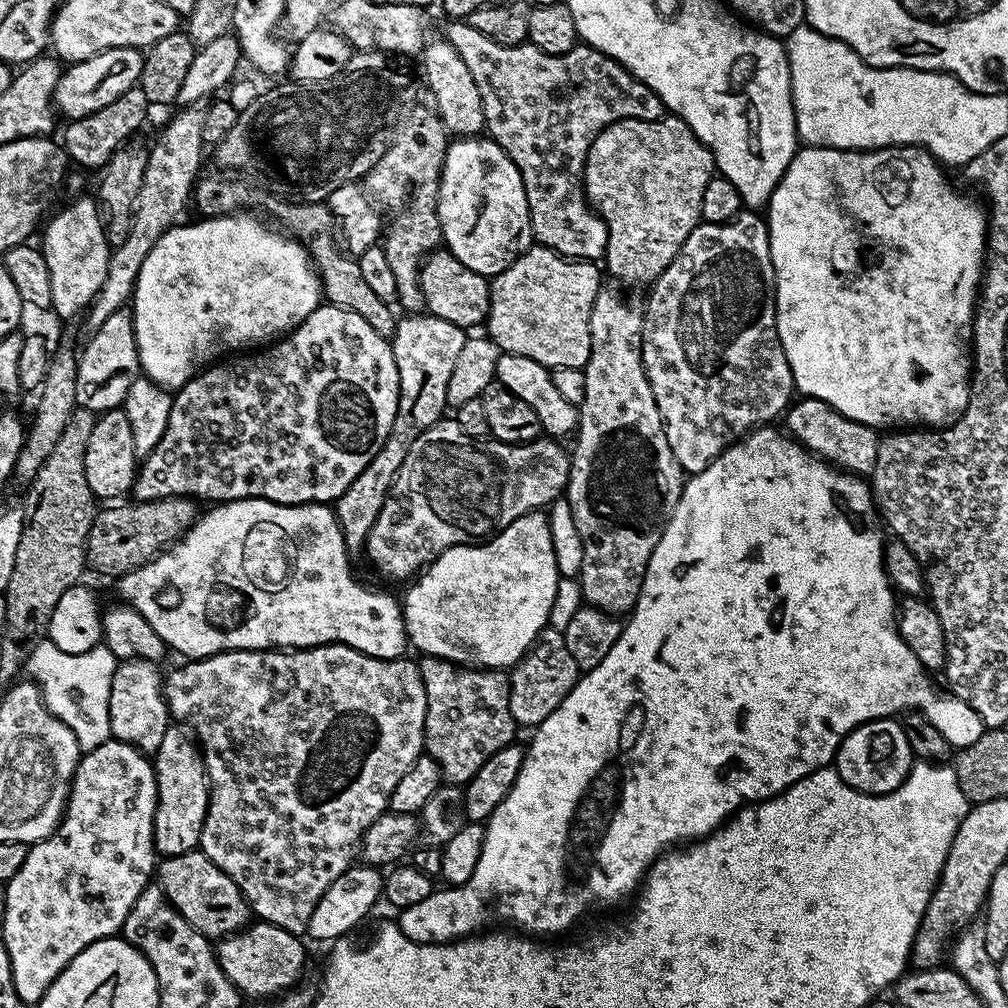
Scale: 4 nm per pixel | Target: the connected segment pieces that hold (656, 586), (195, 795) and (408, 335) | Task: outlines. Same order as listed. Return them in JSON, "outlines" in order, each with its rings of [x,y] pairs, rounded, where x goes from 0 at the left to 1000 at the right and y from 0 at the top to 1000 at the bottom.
{"outlines":[[[[751,423],[745,429],[735,433],[729,440],[723,440],[717,448],[712,450],[712,454],[708,454],[702,459],[700,466],[682,473],[677,490],[673,494],[673,502],[669,502],[669,510],[665,514],[657,534],[653,534],[653,542],[649,542],[649,550],[645,550],[645,558],[641,562],[641,569],[635,582],[635,588],[630,601],[622,612],[622,615],[624,614],[623,619],[621,615],[621,618],[615,624],[613,637],[609,637],[609,641],[605,641],[605,649],[601,649],[601,653],[597,653],[597,657],[593,657],[593,661],[589,661],[589,665],[576,670],[571,680],[565,685],[565,688],[562,688],[562,692],[554,700],[554,704],[550,704],[550,708],[546,708],[527,727],[527,730],[529,729],[528,739],[523,739],[518,764],[514,764],[514,772],[510,776],[506,788],[502,788],[502,792],[492,801],[490,808],[484,811],[482,814],[478,851],[474,851],[474,860],[471,861],[470,867],[466,867],[466,875],[455,879],[438,880],[438,885],[437,882],[430,883],[427,891],[414,895],[413,898],[406,901],[396,902],[395,916],[397,918],[397,928],[400,932],[410,933],[416,937],[447,937],[449,933],[459,933],[479,926],[485,919],[495,918],[492,917],[495,913],[501,913],[504,917],[512,916],[517,921],[513,921],[517,926],[528,931],[552,931],[548,929],[554,928],[555,925],[565,924],[590,897],[600,897],[601,900],[607,901],[610,897],[617,896],[623,888],[624,892],[634,882],[651,851],[658,849],[668,839],[679,839],[684,835],[689,835],[703,829],[715,820],[719,814],[729,810],[735,802],[743,798],[753,798],[755,794],[763,794],[766,790],[772,789],[773,786],[779,786],[784,779],[791,778],[796,772],[808,768],[813,762],[822,761],[828,755],[829,746],[835,735],[848,722],[864,714],[879,714],[892,711],[900,706],[913,706],[931,724],[931,727],[938,732],[938,736],[948,744],[962,740],[962,736],[970,736],[970,732],[974,732],[974,728],[978,724],[974,712],[970,712],[970,708],[966,704],[962,704],[962,700],[958,696],[954,696],[943,687],[939,685],[929,687],[928,681],[925,680],[925,671],[922,665],[911,655],[906,645],[893,631],[890,623],[891,595],[885,592],[887,580],[881,567],[877,564],[877,545],[879,543],[877,532],[879,533],[879,528],[875,523],[875,513],[865,491],[862,477],[846,469],[838,468],[822,457],[813,455],[807,448],[802,447],[793,437],[779,431],[777,428],[775,429],[769,429],[766,423]]],[[[168,720],[165,728],[161,728],[161,740],[157,740],[157,744],[153,748],[151,763],[155,766],[153,835],[155,836],[156,846],[160,850],[165,850],[195,844],[200,819],[204,812],[204,804],[206,803],[206,767],[202,764],[202,751],[195,735],[182,721]]],[[[405,312],[400,315],[394,316],[393,330],[387,334],[389,342],[389,350],[391,351],[391,359],[395,363],[395,375],[397,376],[397,394],[395,395],[395,407],[391,415],[391,423],[387,423],[387,431],[383,435],[383,438],[379,442],[379,446],[375,446],[375,450],[371,450],[371,454],[367,458],[367,462],[363,462],[363,466],[359,466],[359,470],[355,470],[355,474],[351,474],[351,478],[347,478],[347,482],[343,482],[341,487],[333,497],[331,497],[331,507],[333,509],[334,518],[337,519],[339,526],[339,534],[342,535],[342,542],[346,549],[353,550],[353,547],[362,543],[367,526],[371,522],[371,518],[375,514],[375,510],[379,506],[379,502],[385,493],[385,487],[389,485],[389,480],[393,476],[393,472],[399,466],[399,458],[403,458],[403,450],[407,450],[407,442],[411,438],[411,435],[415,435],[415,431],[419,431],[423,427],[427,427],[427,423],[431,423],[441,412],[444,405],[444,396],[442,395],[442,383],[446,383],[446,367],[450,367],[450,359],[454,359],[454,351],[458,348],[458,343],[462,336],[461,326],[450,323],[450,319],[442,319],[437,313],[428,312]]]]}

